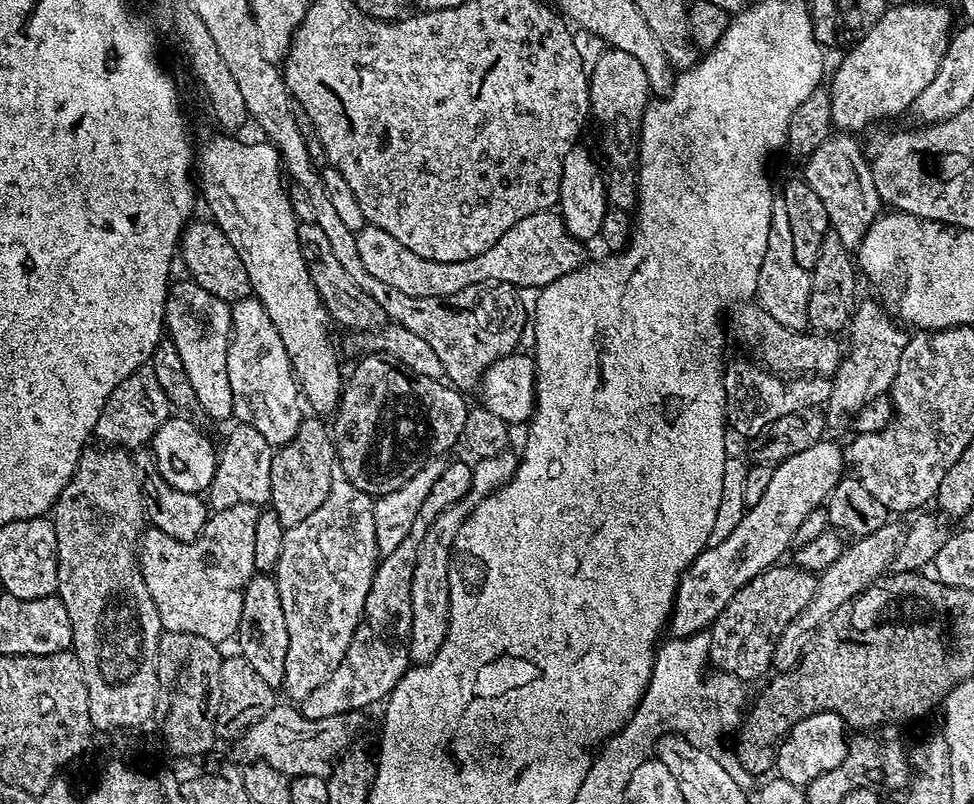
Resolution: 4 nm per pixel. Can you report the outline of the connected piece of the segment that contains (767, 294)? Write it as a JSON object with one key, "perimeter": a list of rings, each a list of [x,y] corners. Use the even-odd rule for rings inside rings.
{"perimeter":[[[775,197],[771,208],[770,237],[767,239],[766,252],[759,268],[757,303],[787,329],[805,331],[809,327],[808,306],[811,289],[812,279],[809,269],[802,267],[795,260],[794,238],[791,237],[786,204],[783,197]]]}

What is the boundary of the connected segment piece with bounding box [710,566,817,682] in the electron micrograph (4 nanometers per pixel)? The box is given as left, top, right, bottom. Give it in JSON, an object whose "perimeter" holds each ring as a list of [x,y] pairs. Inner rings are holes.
{"perimeter":[[[773,566],[758,574],[746,586],[737,588],[734,598],[722,610],[722,614],[712,623],[710,648],[723,671],[739,680],[756,680],[769,667],[773,667],[772,655],[780,636],[810,606],[816,593],[817,577],[811,572],[795,566],[780,568]]]}

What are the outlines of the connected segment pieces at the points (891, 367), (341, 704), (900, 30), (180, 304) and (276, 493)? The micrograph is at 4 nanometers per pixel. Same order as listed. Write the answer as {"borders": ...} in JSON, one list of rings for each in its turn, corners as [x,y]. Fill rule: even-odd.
{"borders":[[[[861,299],[857,303],[846,332],[850,334],[850,344],[847,344],[844,359],[831,377],[831,396],[824,406],[827,425],[831,429],[846,427],[850,415],[852,418],[891,391],[902,350],[908,345],[908,336],[902,334],[887,312],[872,300]]],[[[456,460],[453,464],[445,463],[442,478],[438,478],[438,482],[430,486],[430,495],[418,509],[418,518],[414,518],[414,526],[410,526],[410,534],[406,534],[405,540],[398,546],[394,546],[394,550],[390,550],[390,554],[383,556],[377,563],[376,573],[370,582],[370,594],[366,594],[364,613],[360,624],[354,630],[354,638],[350,638],[350,646],[344,655],[344,663],[338,666],[338,670],[334,670],[334,674],[330,674],[330,678],[326,678],[326,682],[322,682],[322,686],[318,686],[318,690],[314,690],[314,694],[306,694],[306,698],[299,701],[300,713],[306,718],[331,718],[334,714],[368,710],[371,704],[378,703],[379,705],[387,701],[402,674],[408,671],[410,667],[408,639],[412,621],[410,582],[414,578],[414,562],[418,558],[418,546],[422,546],[422,538],[426,538],[426,530],[430,530],[430,524],[434,522],[434,518],[438,518],[438,514],[442,514],[446,506],[454,506],[454,502],[458,502],[468,493],[472,485],[472,470],[473,465],[467,464],[464,460]]],[[[900,4],[890,6],[878,18],[878,22],[863,33],[864,36],[848,52],[848,57],[836,68],[832,85],[826,88],[832,111],[832,123],[841,133],[860,134],[867,124],[875,120],[888,120],[891,116],[907,113],[915,99],[930,85],[942,58],[946,54],[949,39],[954,32],[952,16],[940,4]]],[[[183,278],[168,289],[164,307],[164,327],[177,347],[186,375],[197,395],[197,406],[212,420],[233,419],[234,401],[227,377],[228,341],[232,335],[231,307],[222,298],[214,298],[191,278]]],[[[304,418],[300,424],[297,434],[288,444],[277,447],[272,454],[270,462],[270,508],[277,512],[278,519],[285,530],[298,526],[298,522],[303,522],[305,518],[310,518],[310,514],[314,514],[314,510],[318,510],[318,506],[322,506],[322,502],[326,502],[326,494],[330,494],[330,486],[334,479],[334,473],[338,468],[337,451],[333,444],[333,437],[327,423],[323,424],[323,419]]]]}

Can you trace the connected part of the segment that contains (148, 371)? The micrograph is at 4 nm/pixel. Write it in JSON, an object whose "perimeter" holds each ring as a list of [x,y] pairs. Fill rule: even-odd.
{"perimeter":[[[145,366],[134,370],[134,374],[122,378],[122,382],[118,382],[118,386],[114,386],[114,390],[98,418],[94,436],[101,445],[110,448],[140,450],[151,441],[153,434],[169,418],[168,398],[158,384],[152,367]]]}

